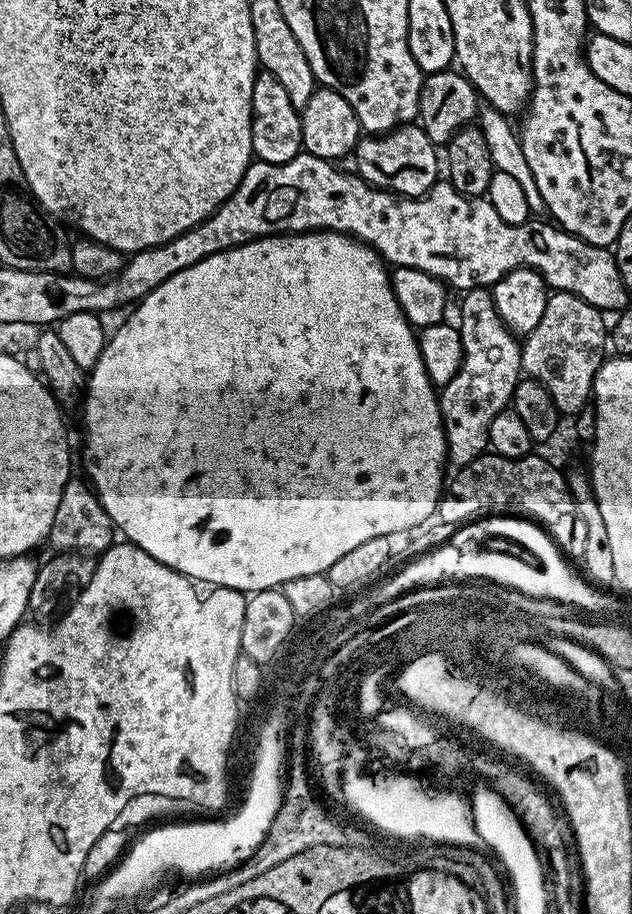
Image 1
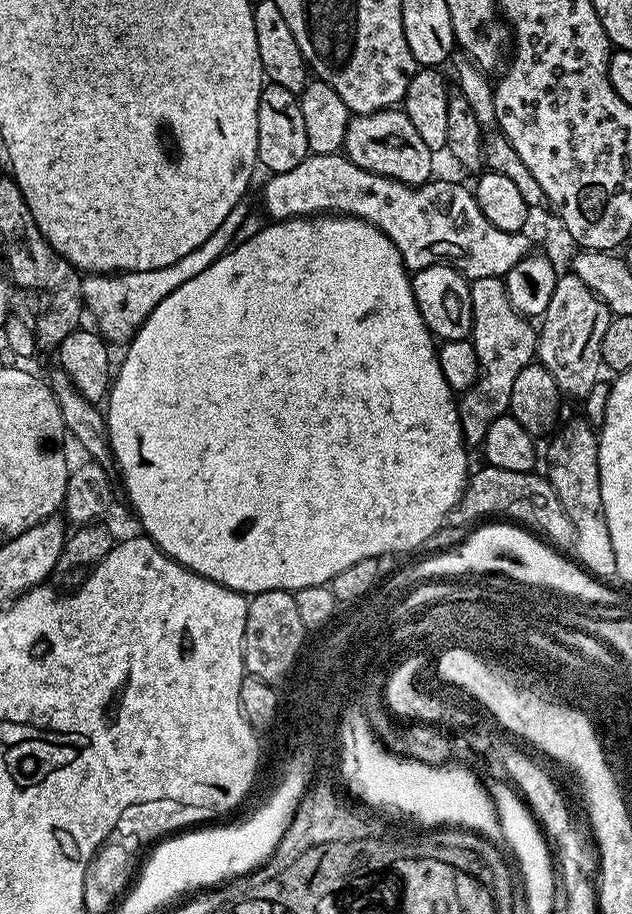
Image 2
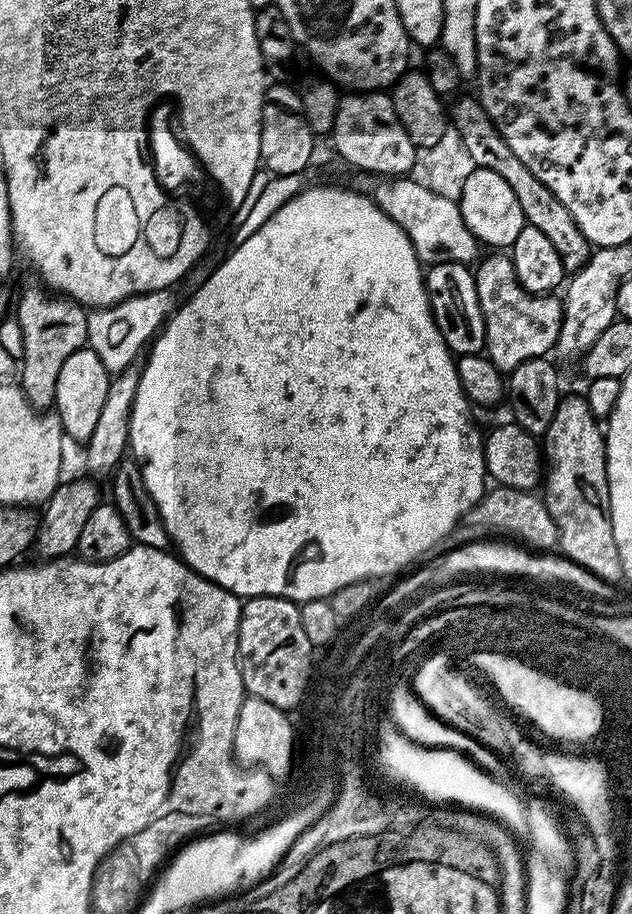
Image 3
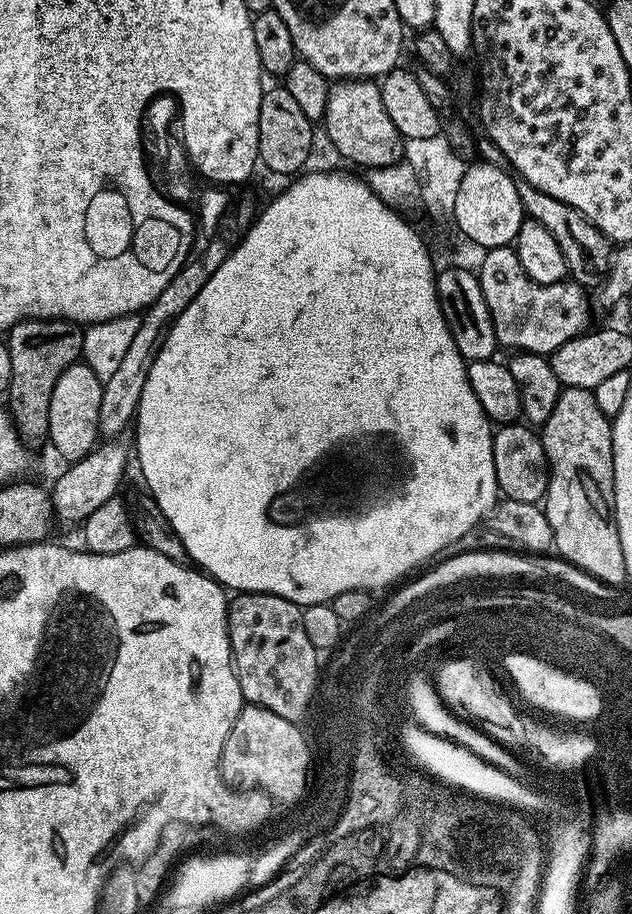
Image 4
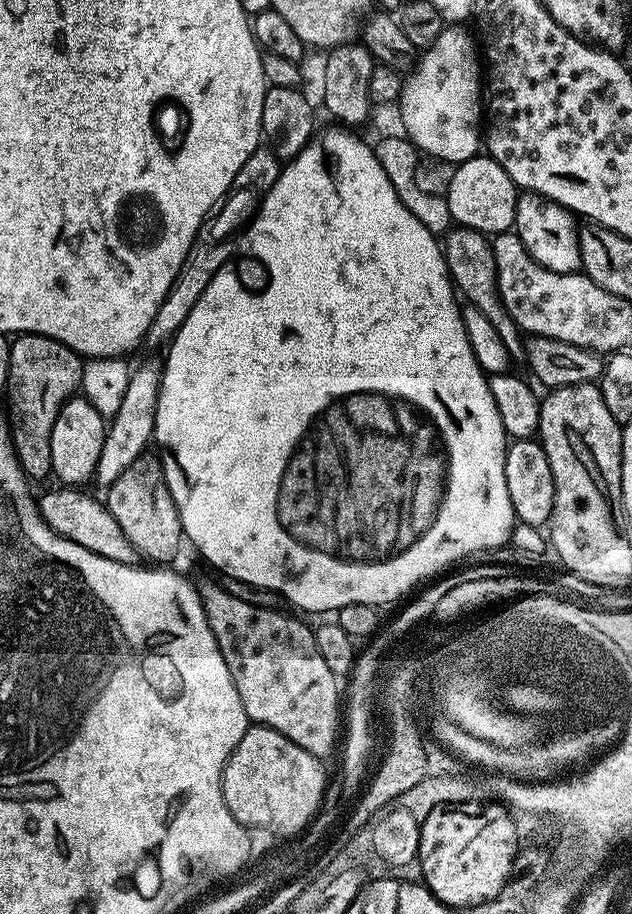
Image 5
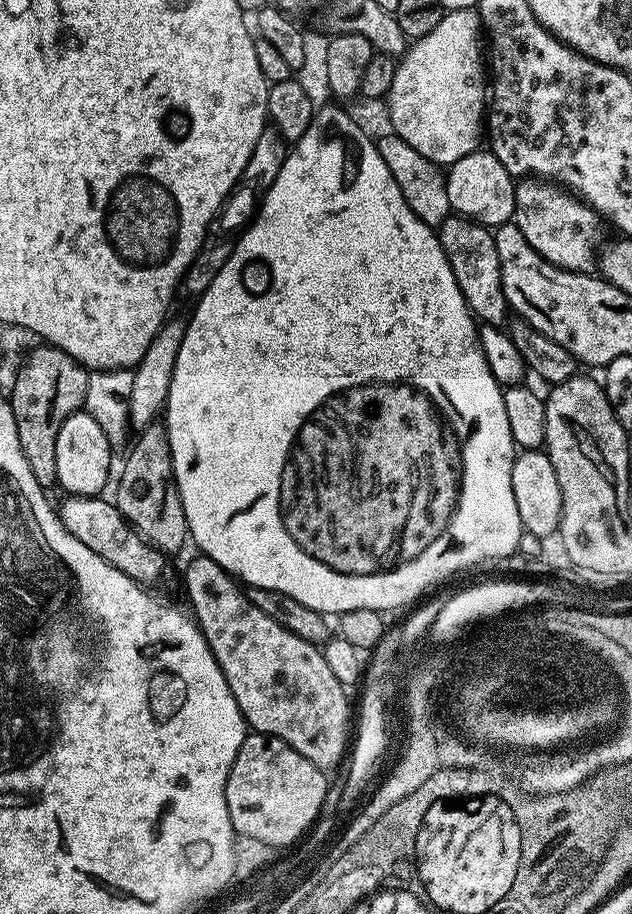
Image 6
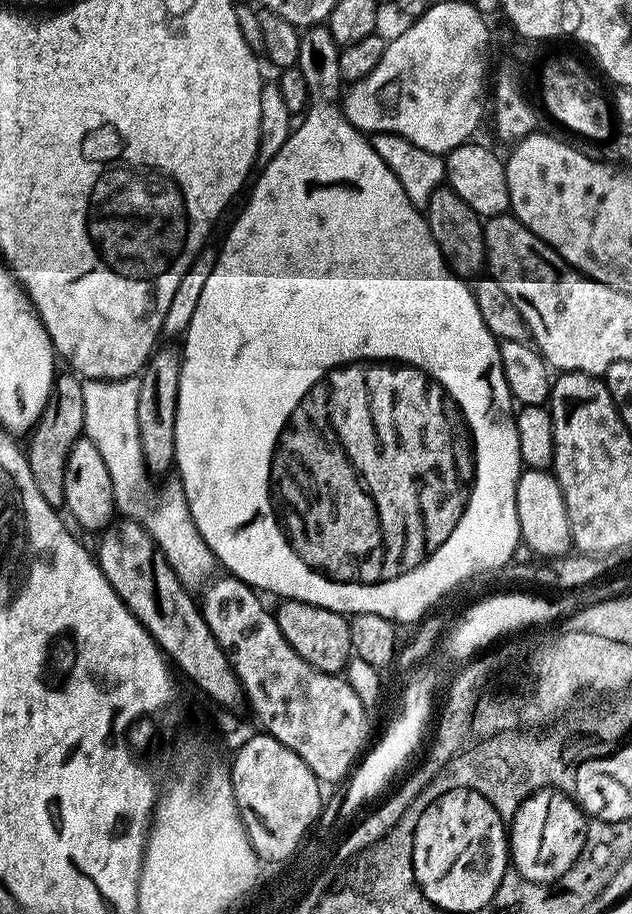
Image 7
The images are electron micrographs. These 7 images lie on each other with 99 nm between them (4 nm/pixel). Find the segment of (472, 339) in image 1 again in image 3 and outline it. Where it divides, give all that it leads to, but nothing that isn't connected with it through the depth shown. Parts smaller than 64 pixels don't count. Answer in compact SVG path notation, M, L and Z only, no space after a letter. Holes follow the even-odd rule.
M485 255L474 268L478 306L482 306L486 326L484 347L495 368L507 374L513 372L522 361L533 360L536 356L547 357L555 349L564 306L555 295L527 292L518 282L511 255L488 255L492 256Z

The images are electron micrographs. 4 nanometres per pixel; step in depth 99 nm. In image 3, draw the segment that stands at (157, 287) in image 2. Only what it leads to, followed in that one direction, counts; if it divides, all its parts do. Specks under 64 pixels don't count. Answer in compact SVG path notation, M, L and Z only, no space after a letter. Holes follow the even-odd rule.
M167 288L157 292L143 292L140 296L131 296L122 302L112 304L109 308L94 308L88 312L87 347L92 348L94 354L98 354L98 358L102 360L102 366L106 366L108 373L123 372L133 363L132 359L135 358L140 347L142 350L157 333L170 312L168 295L170 292Z

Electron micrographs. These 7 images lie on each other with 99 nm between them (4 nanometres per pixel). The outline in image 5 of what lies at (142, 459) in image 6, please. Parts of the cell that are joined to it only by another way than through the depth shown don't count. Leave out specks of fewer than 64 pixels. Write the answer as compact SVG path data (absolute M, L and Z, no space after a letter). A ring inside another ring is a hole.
M159 455L139 456L107 489L107 492L107 510L114 518L114 522L118 522L122 534L134 546L134 550L143 559L145 556L148 559L145 561L153 565L171 565L177 553L182 529L176 503L164 481L164 470L160 466Z

